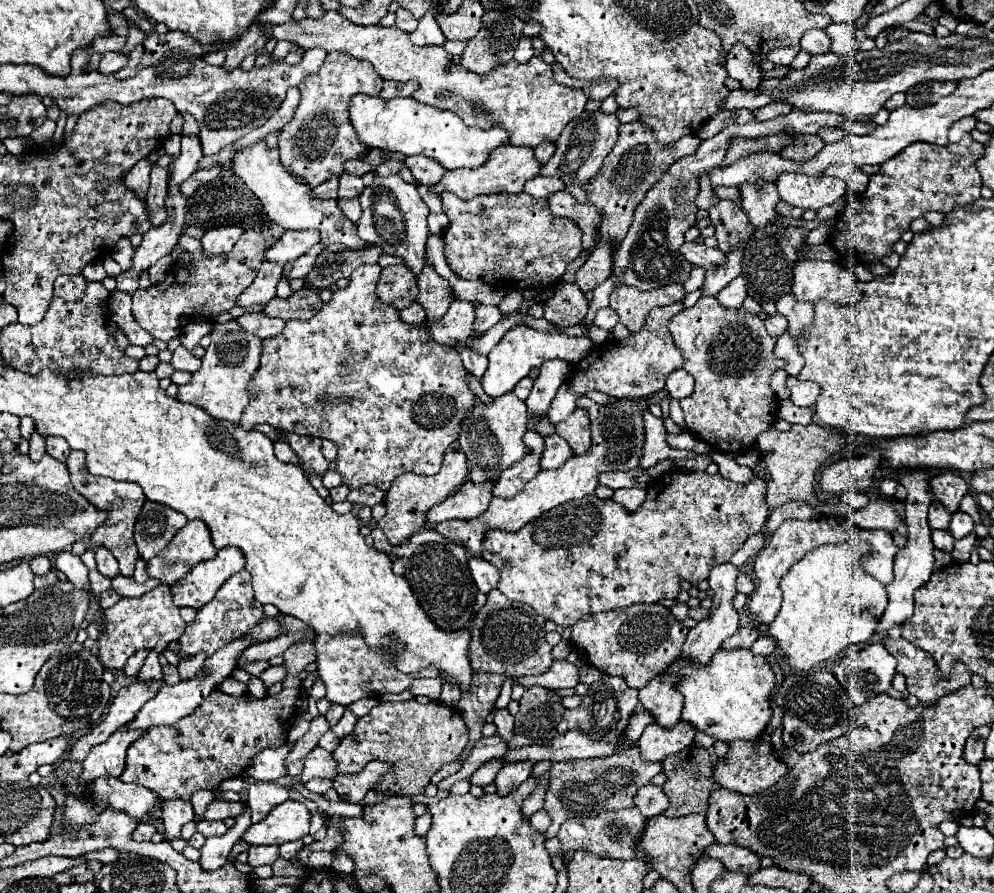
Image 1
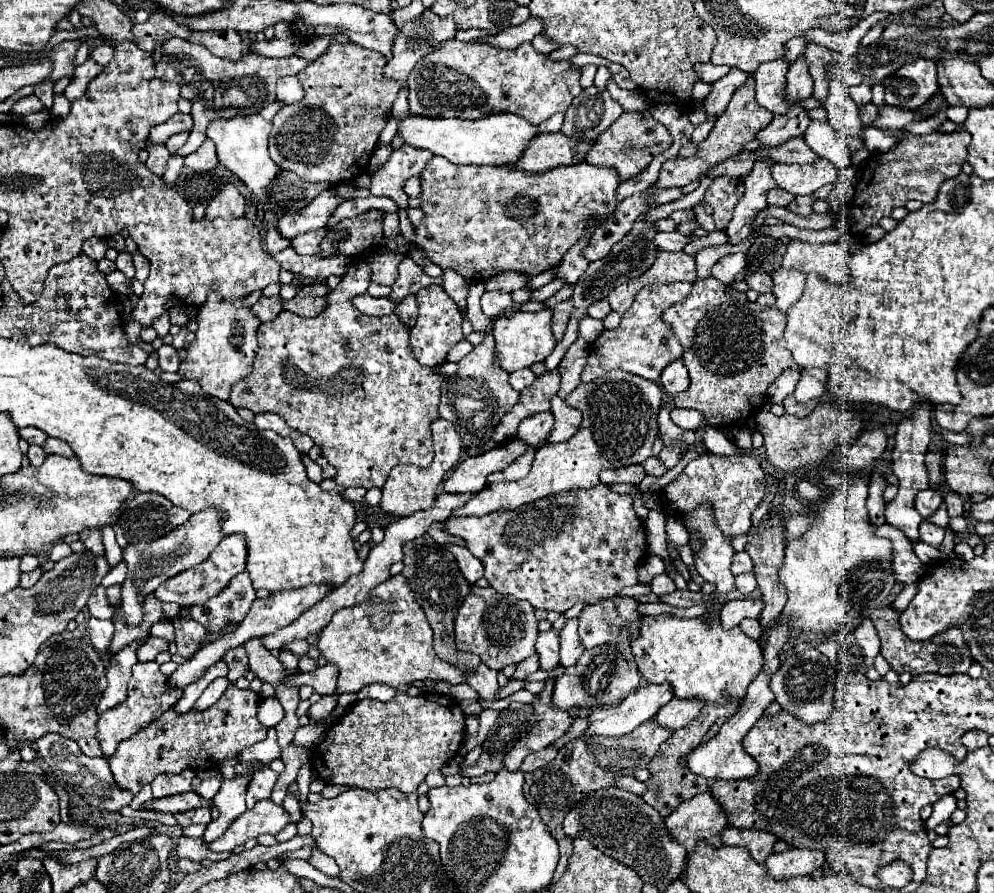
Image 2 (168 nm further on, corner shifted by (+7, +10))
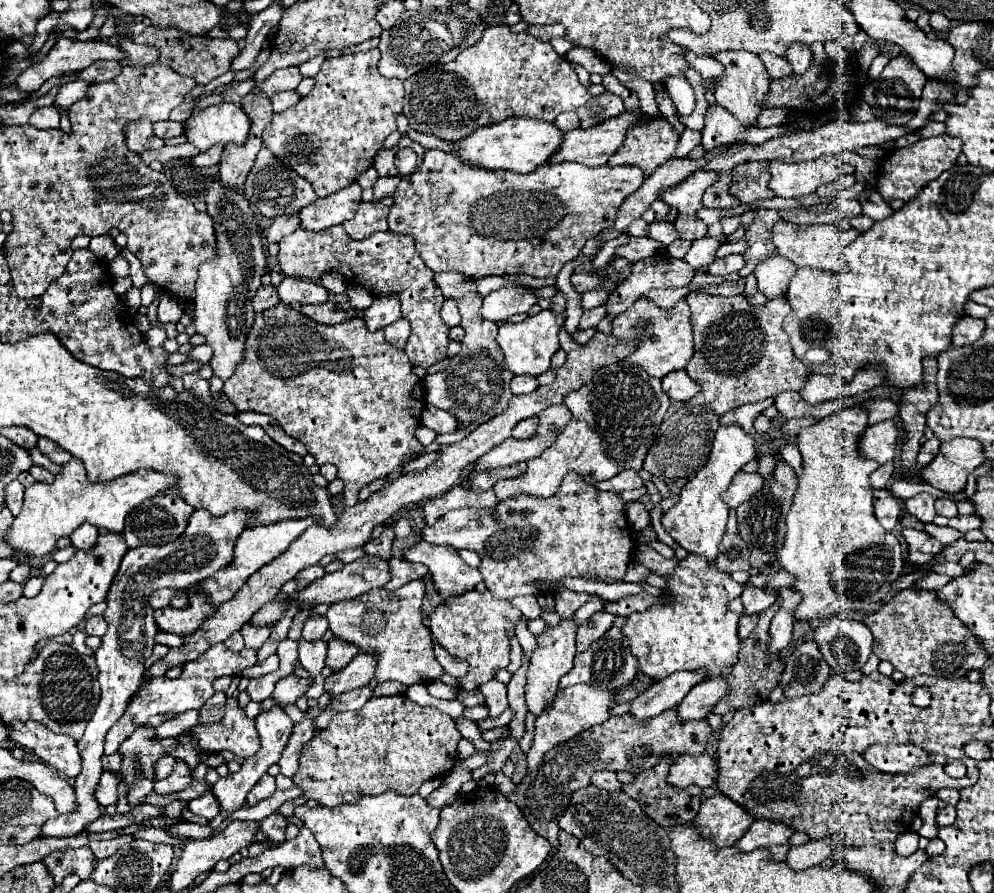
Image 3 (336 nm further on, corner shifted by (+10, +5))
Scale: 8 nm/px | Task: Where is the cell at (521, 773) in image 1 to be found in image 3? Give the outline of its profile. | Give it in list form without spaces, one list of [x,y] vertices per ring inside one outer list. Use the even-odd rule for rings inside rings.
[[[572,619],[560,621],[558,627],[546,629],[538,637],[538,649],[532,653],[528,675],[526,675],[526,707],[530,713],[534,715],[544,713],[544,709],[548,709],[552,699],[556,697],[560,677],[572,669],[572,659],[576,655],[574,637],[576,637],[576,625],[572,623]]]

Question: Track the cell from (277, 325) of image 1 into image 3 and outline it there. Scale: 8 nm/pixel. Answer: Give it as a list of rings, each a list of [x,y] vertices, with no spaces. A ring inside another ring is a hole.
[[[274,285],[260,287],[258,293],[256,293],[256,297],[252,299],[252,307],[254,307],[256,313],[266,311],[266,309],[278,305],[278,303],[280,303],[280,299],[278,299],[278,293],[276,293],[276,287],[274,287]]]

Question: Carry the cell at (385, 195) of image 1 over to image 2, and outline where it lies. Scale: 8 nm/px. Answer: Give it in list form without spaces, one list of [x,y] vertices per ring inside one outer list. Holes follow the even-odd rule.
[[[407,256],[399,264],[399,278],[391,286],[389,300],[393,304],[399,304],[403,298],[417,294],[417,290],[421,290],[423,286],[429,286],[429,284],[441,284],[441,278],[431,278],[431,276],[423,274],[423,270],[419,270],[419,266],[415,266],[415,262],[411,262],[411,258]]]

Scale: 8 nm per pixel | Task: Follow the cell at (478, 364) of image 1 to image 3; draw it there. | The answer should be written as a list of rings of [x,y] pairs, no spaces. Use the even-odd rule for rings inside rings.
[[[454,271],[434,273],[434,279],[444,297],[452,297],[458,301],[458,309],[462,315],[460,325],[464,327],[466,335],[462,339],[462,355],[456,361],[452,361],[450,367],[444,369],[442,373],[428,375],[422,381],[426,391],[426,401],[444,411],[452,411],[460,429],[466,429],[472,423],[482,425],[492,417],[496,417],[500,411],[504,411],[504,407],[512,399],[510,391],[512,373],[502,367],[502,351],[496,343],[498,324],[480,317],[482,299],[472,287],[472,279],[466,279],[464,275],[458,275]]]

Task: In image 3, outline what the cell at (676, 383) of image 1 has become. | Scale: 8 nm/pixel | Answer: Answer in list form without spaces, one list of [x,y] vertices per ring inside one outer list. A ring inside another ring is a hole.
[[[682,369],[672,371],[666,377],[662,377],[662,389],[674,401],[688,401],[690,397],[694,397],[700,391],[700,387],[696,383],[692,383],[688,373]]]

